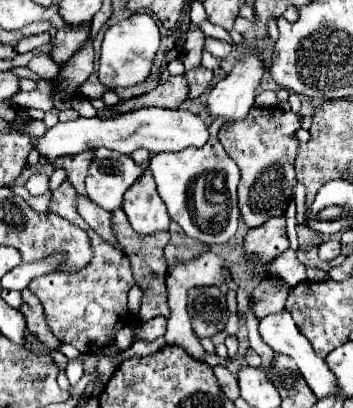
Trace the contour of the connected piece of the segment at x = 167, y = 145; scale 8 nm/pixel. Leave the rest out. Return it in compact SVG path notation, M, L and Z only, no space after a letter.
M144 107L130 113L122 113L114 119L78 117L76 121L58 123L52 129L48 129L44 137L34 139L32 147L38 149L40 155L48 157L48 161L52 163L62 155L84 153L90 147L106 147L106 149L130 155L138 147L144 147L150 153L160 153L160 151L182 151L186 147L202 147L206 141L208 141L208 127L198 115L182 109Z

